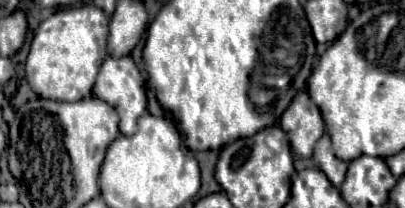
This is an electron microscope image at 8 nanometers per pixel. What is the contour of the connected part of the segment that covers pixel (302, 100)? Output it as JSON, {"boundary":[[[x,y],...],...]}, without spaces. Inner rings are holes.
{"boundary":[[[298,93],[290,107],[282,113],[280,119],[282,131],[290,139],[290,147],[296,157],[306,159],[314,151],[316,141],[324,133],[324,121],[320,115],[320,109],[312,103],[308,93]]]}

